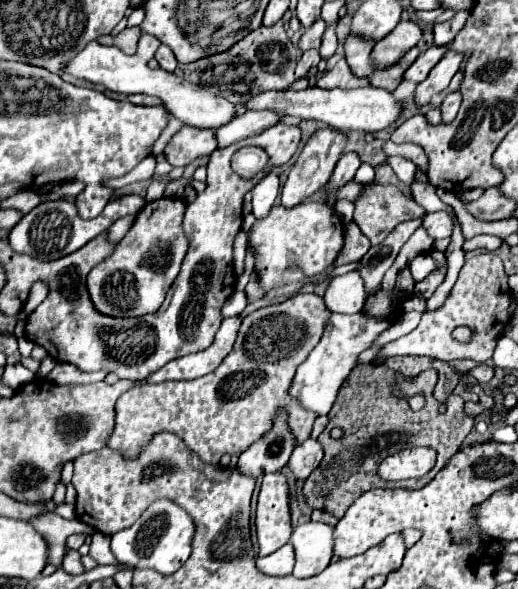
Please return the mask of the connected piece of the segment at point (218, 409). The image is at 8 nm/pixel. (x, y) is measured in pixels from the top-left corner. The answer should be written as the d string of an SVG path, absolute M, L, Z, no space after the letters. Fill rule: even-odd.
M296 294L282 304L254 310L244 318L232 352L212 374L184 382L168 380L160 384L136 384L130 390L126 390L116 402L116 426L110 436L108 448L120 450L126 458L136 458L142 444L146 444L154 434L166 430L182 436L186 446L194 450L204 462L216 464L220 462L222 454L244 452L250 444L262 438L272 428L272 418L278 410L288 412L292 434L296 436L298 442L304 442L312 432L316 414L312 414L310 410L302 410L300 404L294 402L294 398L288 394L288 390L296 374L296 368L308 358L312 348L318 344L328 316L330 312L324 300L316 294Z

